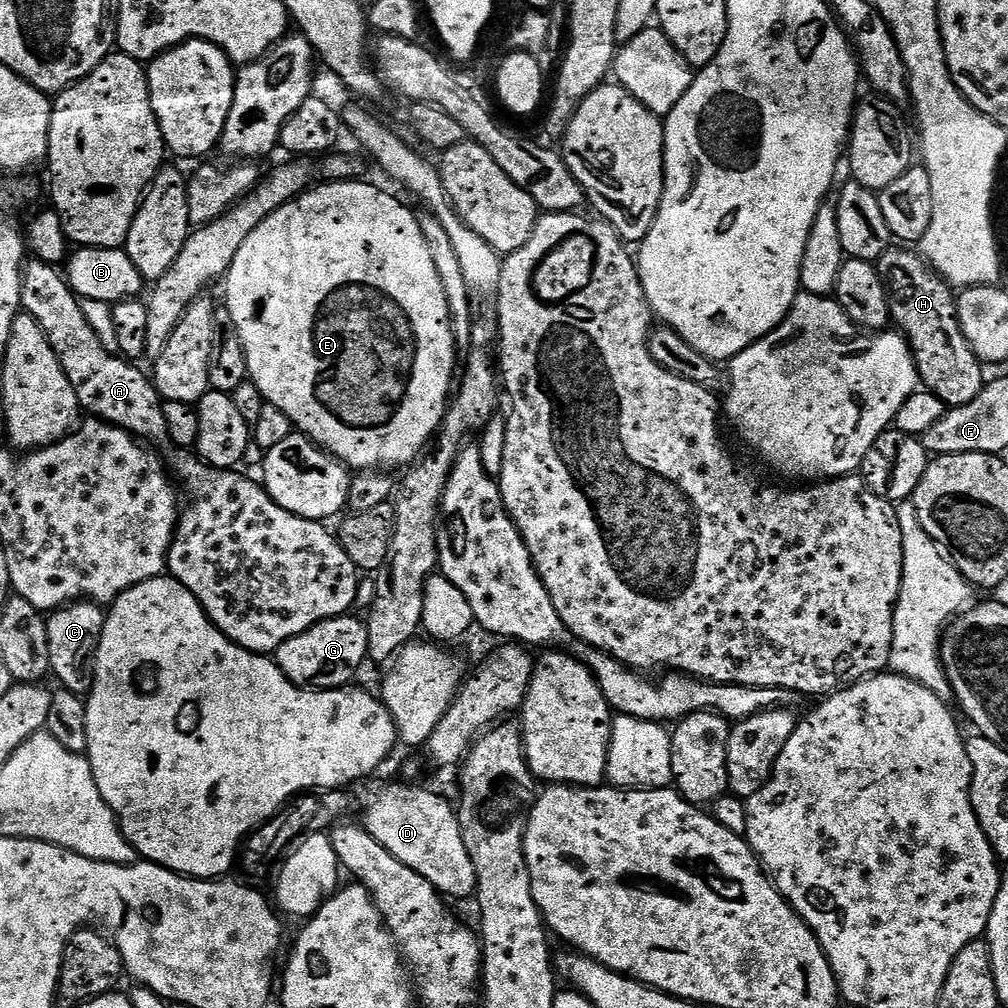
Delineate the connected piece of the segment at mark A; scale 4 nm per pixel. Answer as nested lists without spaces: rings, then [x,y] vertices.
[[[35,258],[29,259],[24,265],[24,277],[22,278],[22,298],[20,299],[21,309],[27,315],[42,326],[42,334],[54,346],[54,354],[58,354],[58,362],[70,378],[70,386],[74,386],[74,394],[78,394],[78,402],[81,409],[89,417],[105,420],[107,424],[117,424],[122,430],[126,430],[134,437],[144,442],[151,442],[153,445],[165,443],[168,440],[166,430],[166,418],[162,407],[162,397],[156,391],[153,381],[148,380],[139,372],[135,363],[129,362],[116,352],[108,352],[90,324],[86,322],[86,314],[82,314],[82,306],[75,292],[63,275],[58,273],[57,265],[47,264]]]

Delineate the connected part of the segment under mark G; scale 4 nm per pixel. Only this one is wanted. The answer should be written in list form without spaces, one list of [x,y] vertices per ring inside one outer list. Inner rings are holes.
[[[356,614],[335,616],[282,642],[274,653],[276,665],[300,688],[323,690],[351,685],[356,671],[368,660],[368,626]]]

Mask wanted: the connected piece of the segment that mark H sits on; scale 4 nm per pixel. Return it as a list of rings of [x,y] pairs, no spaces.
[[[893,246],[878,262],[880,278],[894,297],[888,301],[891,323],[908,341],[921,385],[942,398],[948,408],[966,406],[966,402],[974,402],[984,389],[986,375],[982,361],[974,354],[970,342],[966,342],[966,334],[960,329],[956,313],[957,293],[923,256],[907,250],[904,246]]]

